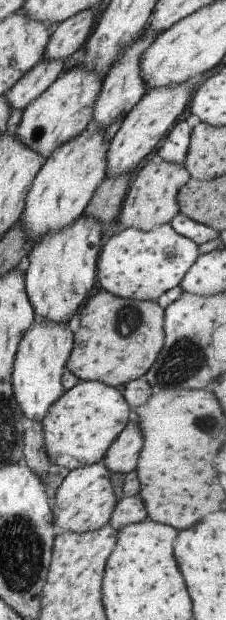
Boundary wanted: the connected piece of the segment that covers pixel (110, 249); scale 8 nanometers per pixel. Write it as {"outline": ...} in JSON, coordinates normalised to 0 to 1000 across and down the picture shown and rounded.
{"outline":[[[752,360],[655,374],[562,368],[469,390],[434,419],[434,455],[465,469],[544,482],[699,484],[726,471],[801,458],[872,418],[867,392],[788,376]]]}

